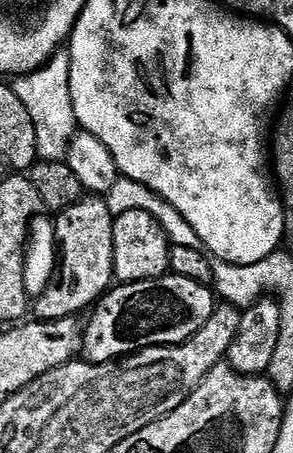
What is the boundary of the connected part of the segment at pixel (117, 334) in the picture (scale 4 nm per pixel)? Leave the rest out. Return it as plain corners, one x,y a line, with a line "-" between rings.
164,274
162,276
158,276
157,278
153,278
152,280
134,280
132,284
116,283
114,287
104,292
103,295
99,297
97,303
90,309
89,315
86,317
86,319
88,318
87,324
85,320
85,327
82,329
81,332
82,359
89,364
107,366
110,365
112,362
118,361
115,360
118,358
118,356
124,356
123,358
127,358
144,348
162,348
168,344
184,344
184,342
187,341
189,337
191,337
193,334
197,334
197,330
201,330
201,326
205,326
205,322
209,322
209,318
213,318
216,307
216,293
212,291
212,289
208,287
208,285
198,284
197,282
193,282
192,280
190,280
189,278
185,278
184,276

